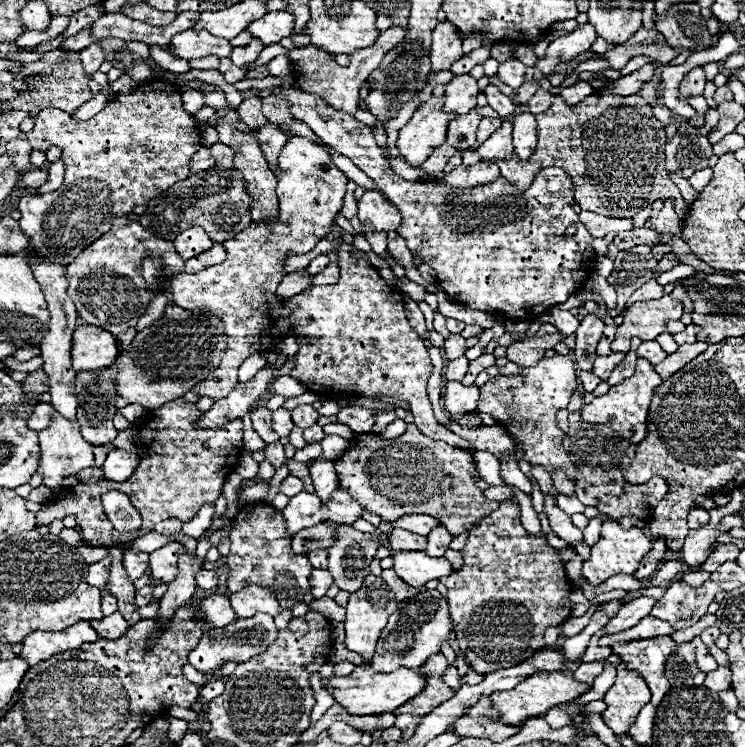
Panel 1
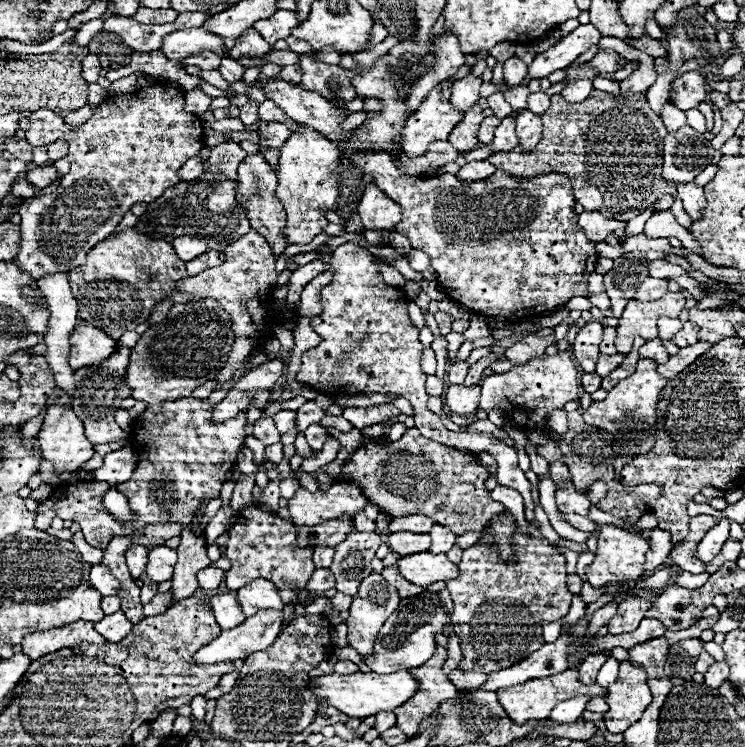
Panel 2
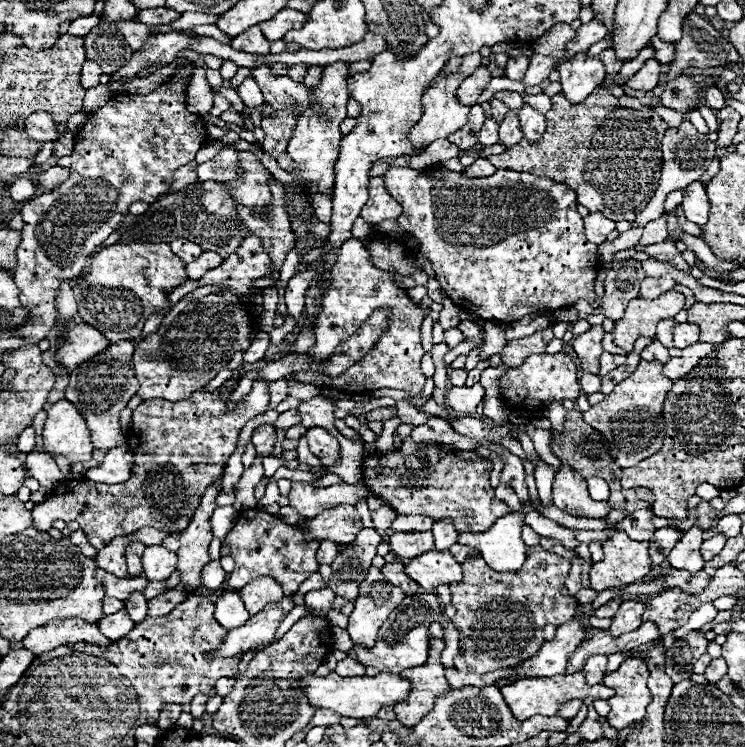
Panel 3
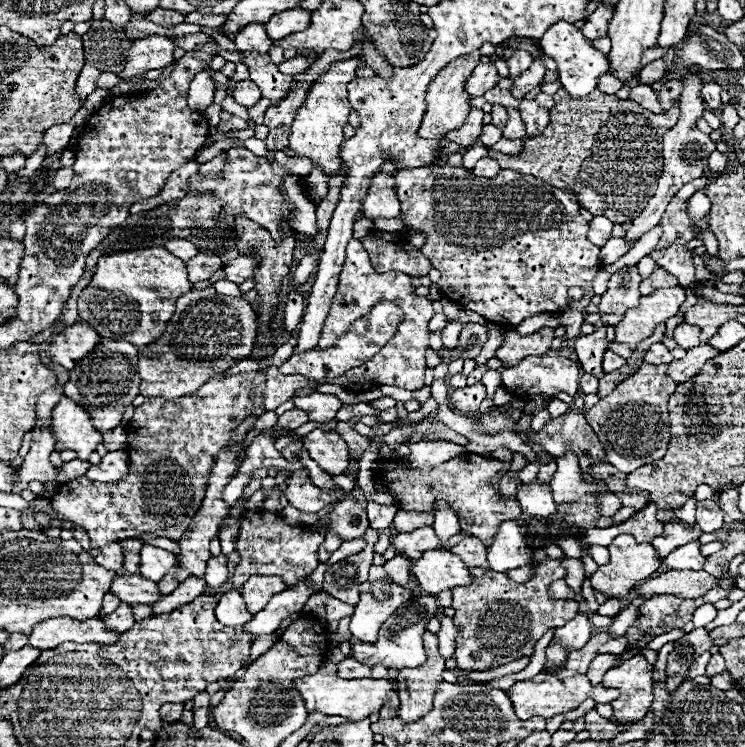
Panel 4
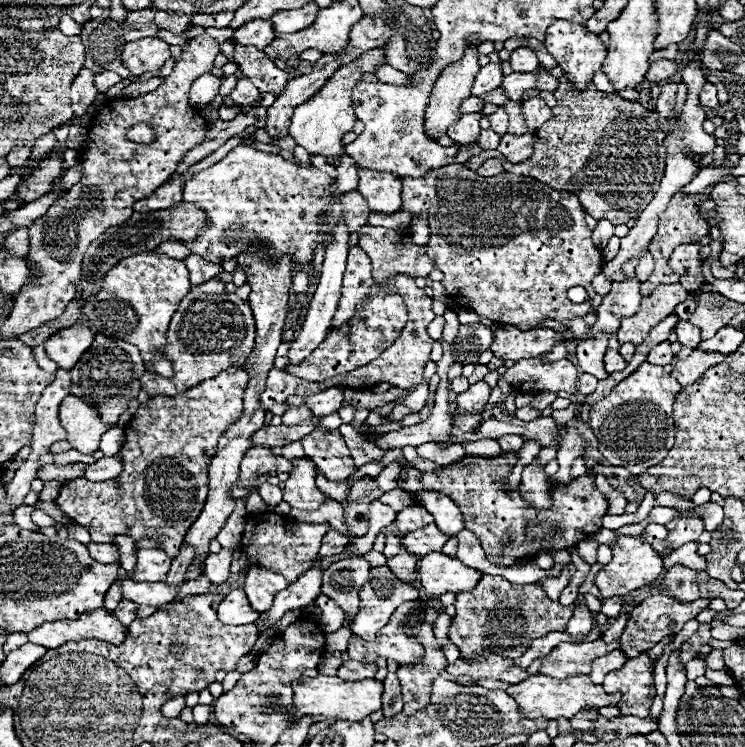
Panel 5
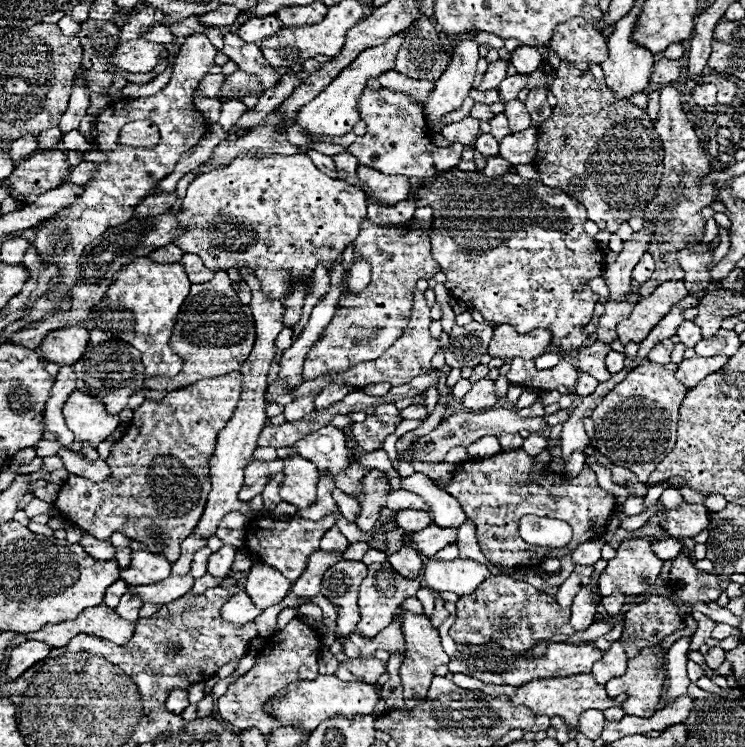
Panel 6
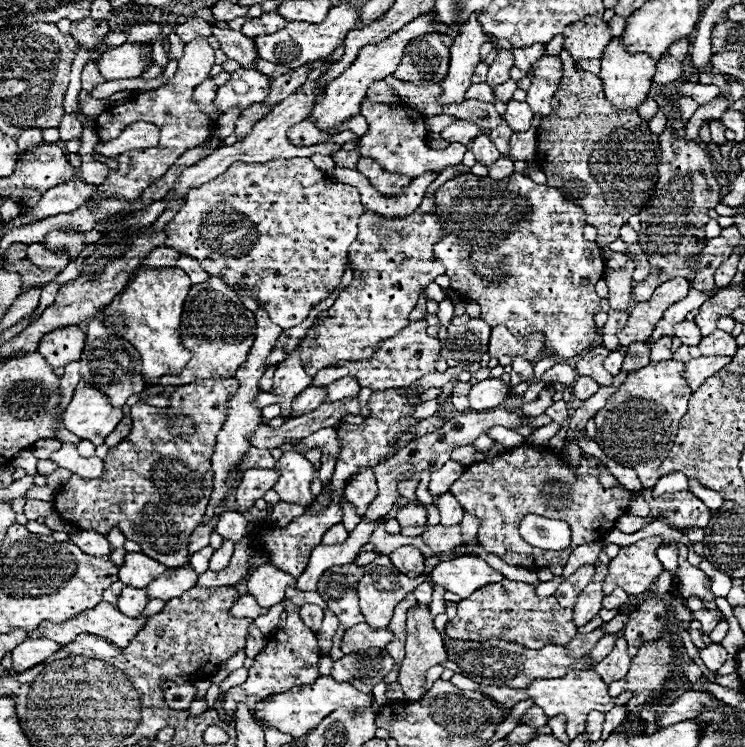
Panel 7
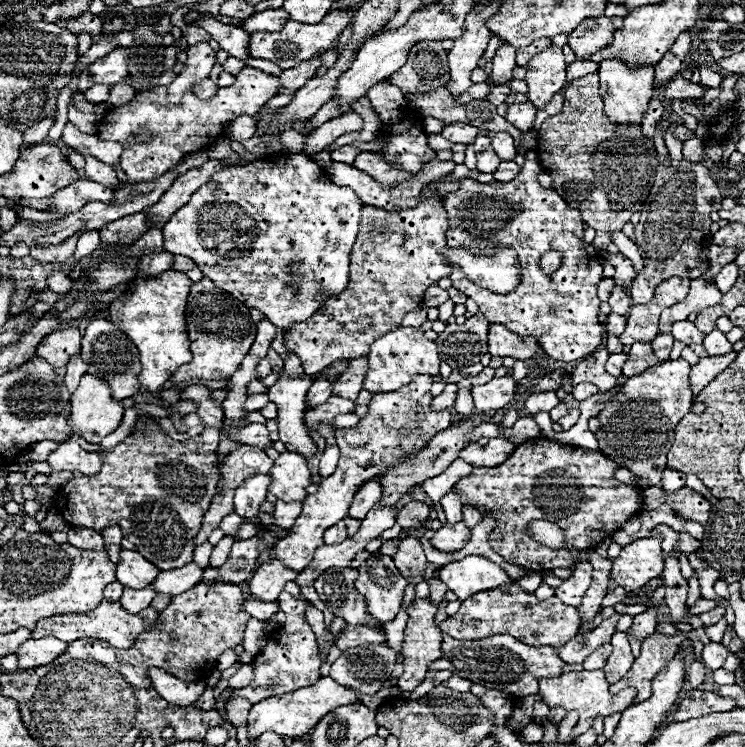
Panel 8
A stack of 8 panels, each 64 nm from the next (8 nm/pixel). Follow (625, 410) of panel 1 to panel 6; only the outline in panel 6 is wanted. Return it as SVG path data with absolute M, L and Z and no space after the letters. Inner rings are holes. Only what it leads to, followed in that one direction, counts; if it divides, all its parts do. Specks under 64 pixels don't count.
M644 360L592 412L592 420L596 424L596 448L600 454L610 458L616 466L634 472L642 484L648 482L656 464L660 464L676 444L678 412L688 388L684 388L674 374L674 362L656 364Z

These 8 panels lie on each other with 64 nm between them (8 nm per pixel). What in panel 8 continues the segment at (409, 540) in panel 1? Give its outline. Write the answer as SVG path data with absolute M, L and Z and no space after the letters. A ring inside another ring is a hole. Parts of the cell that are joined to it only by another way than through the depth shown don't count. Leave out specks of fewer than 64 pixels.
M458 522L458 524L446 524L444 528L436 530L430 542L442 552L458 552L466 546L470 536L472 536L470 528L464 522Z

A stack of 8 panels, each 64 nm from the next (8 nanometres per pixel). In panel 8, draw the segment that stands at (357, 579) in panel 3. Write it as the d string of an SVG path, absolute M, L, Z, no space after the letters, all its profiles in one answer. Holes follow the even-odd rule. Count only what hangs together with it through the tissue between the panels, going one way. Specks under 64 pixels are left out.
M328 568L328 572L318 576L314 588L334 616L344 618L348 624L368 624L372 628L382 628L378 620L368 616L366 600L354 588L356 574L358 572L354 568Z

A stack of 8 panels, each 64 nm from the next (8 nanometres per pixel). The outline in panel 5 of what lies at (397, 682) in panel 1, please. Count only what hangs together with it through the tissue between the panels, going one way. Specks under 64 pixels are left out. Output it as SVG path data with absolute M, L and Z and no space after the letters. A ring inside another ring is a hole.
M318 674L316 678L304 678L292 682L294 698L292 698L292 716L312 716L312 724L322 722L326 718L340 718L340 720L362 720L364 716L370 716L372 712L382 708L382 690L384 684L376 680L356 680L346 682L338 676L324 676Z

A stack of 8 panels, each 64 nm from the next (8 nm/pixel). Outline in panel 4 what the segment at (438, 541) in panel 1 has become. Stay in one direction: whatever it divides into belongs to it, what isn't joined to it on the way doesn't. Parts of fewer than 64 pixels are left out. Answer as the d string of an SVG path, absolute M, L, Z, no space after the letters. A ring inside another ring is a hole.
M436 500L434 518L436 518L434 520L434 530L436 530L436 536L440 536L440 542L448 542L452 536L460 534L458 516L446 502Z

